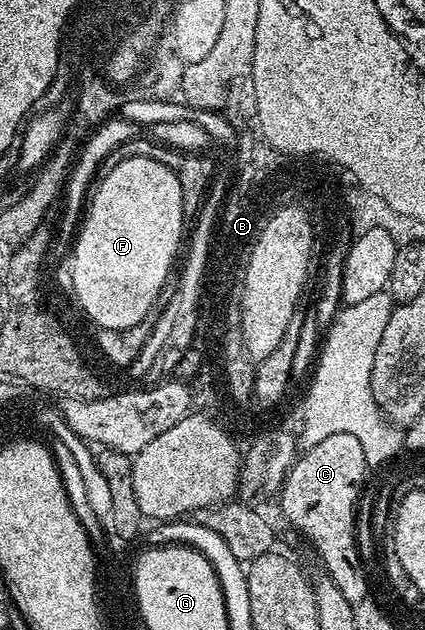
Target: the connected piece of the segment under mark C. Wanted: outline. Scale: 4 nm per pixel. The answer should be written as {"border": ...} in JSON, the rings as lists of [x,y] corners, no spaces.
{"border":[[[332,433],[332,437],[324,437],[324,441],[306,447],[283,481],[280,500],[287,521],[322,558],[325,574],[330,576],[346,599],[354,599],[354,603],[362,607],[362,575],[354,571],[354,551],[350,551],[350,547],[360,541],[360,535],[350,535],[350,531],[360,531],[360,513],[354,510],[363,469],[359,444],[360,440],[352,437],[352,433]]]}

